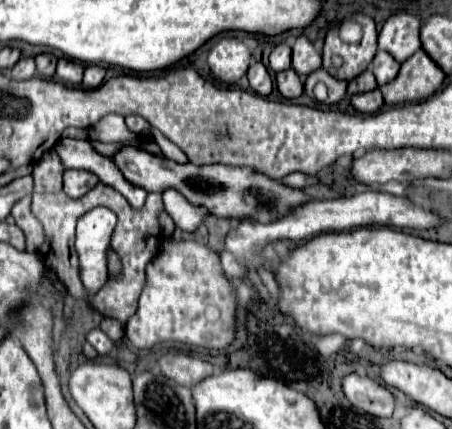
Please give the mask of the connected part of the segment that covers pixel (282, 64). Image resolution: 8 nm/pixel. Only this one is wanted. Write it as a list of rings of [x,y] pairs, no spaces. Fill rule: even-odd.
[[[280,43],[274,47],[274,51],[270,53],[270,69],[272,71],[286,71],[292,65],[292,51],[286,43]]]

